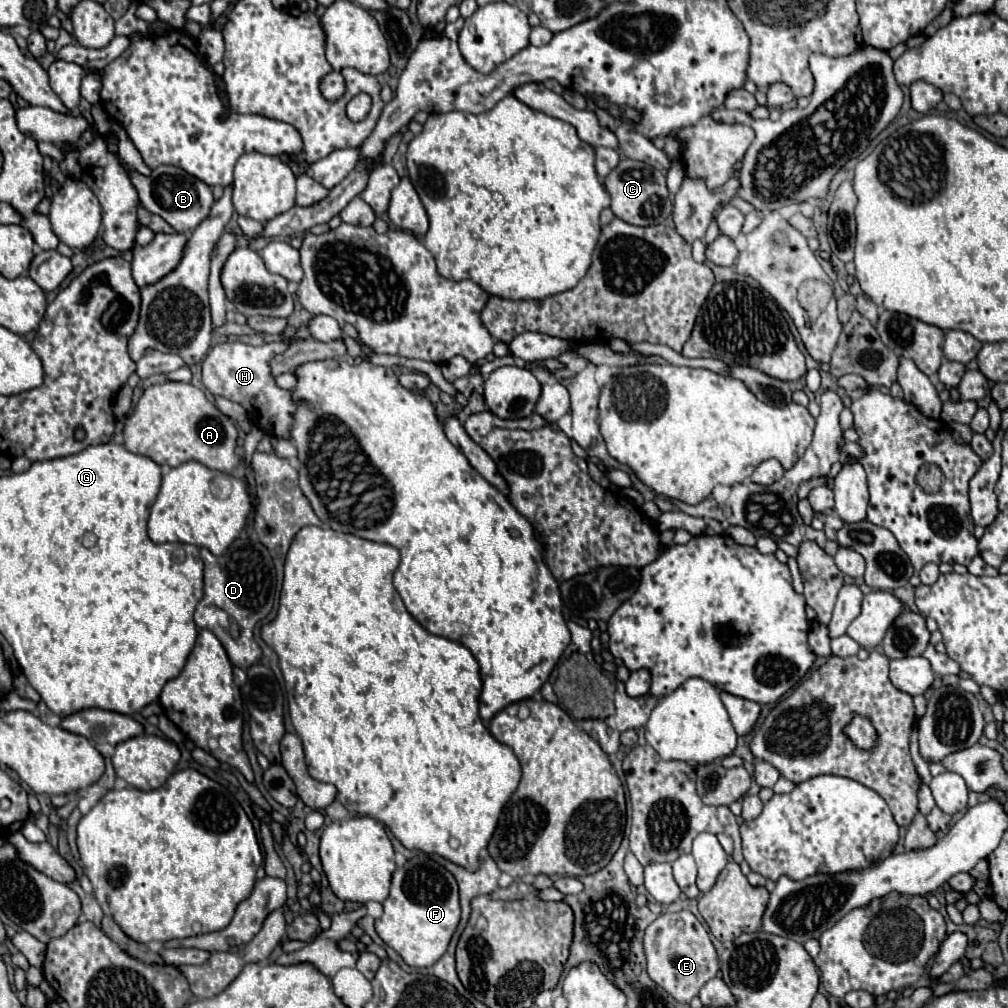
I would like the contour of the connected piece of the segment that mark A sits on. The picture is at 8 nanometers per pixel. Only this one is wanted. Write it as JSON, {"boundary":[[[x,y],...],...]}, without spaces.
{"boundary":[[[166,381],[162,385],[148,387],[124,425],[126,449],[130,453],[150,457],[162,467],[178,467],[184,461],[198,461],[210,469],[232,473],[240,465],[236,439],[238,429],[234,423],[192,383]]]}

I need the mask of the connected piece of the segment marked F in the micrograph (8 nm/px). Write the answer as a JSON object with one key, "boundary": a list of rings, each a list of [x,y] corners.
{"boundary":[[[414,855],[406,861],[406,865],[396,867],[392,875],[392,887],[388,899],[384,901],[384,913],[376,919],[376,933],[408,965],[430,967],[448,949],[458,921],[458,885],[452,873],[438,865],[438,861],[430,855]]]}

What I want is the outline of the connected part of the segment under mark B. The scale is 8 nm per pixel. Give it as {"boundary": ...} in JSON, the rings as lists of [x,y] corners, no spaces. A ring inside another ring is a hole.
{"boundary":[[[160,165],[152,171],[150,177],[144,177],[144,175],[136,173],[134,169],[130,169],[128,173],[132,177],[132,183],[134,183],[134,187],[140,195],[144,209],[154,213],[154,215],[160,215],[162,219],[166,219],[178,233],[194,231],[208,217],[210,207],[214,203],[212,191],[206,183],[192,177],[184,169],[174,167],[174,165]]]}

